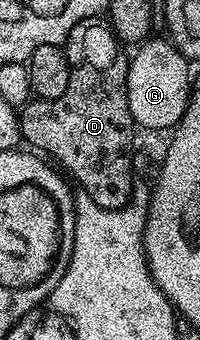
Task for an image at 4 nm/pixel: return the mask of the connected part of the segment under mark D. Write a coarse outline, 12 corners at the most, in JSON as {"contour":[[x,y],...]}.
{"contour":[[74,24],[70,84],[18,114],[21,139],[91,205],[128,204],[130,58]]}

